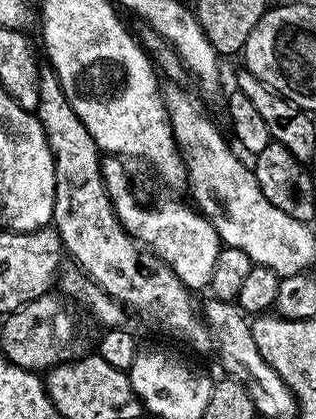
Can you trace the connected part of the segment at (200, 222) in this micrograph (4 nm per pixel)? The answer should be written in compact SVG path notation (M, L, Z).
M117 155L106 156L103 161L105 190L113 198L113 210L117 212L121 226L131 234L134 241L150 249L163 263L167 263L167 267L171 267L171 271L179 275L179 279L189 290L208 290L211 275L215 275L215 259L219 259L219 251L223 247L212 220L198 212L192 204L184 205L181 201L161 201L157 209L140 205L129 186L124 163L126 164Z

